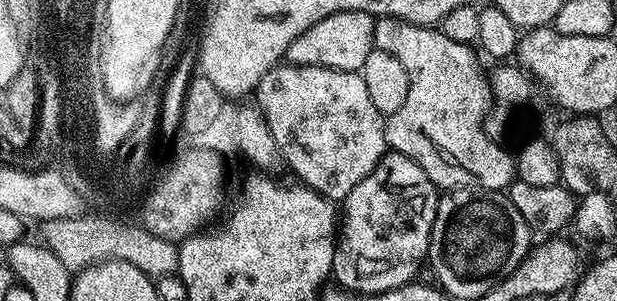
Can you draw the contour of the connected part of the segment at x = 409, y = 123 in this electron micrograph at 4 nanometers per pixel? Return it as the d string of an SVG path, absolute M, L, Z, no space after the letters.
M381 16L376 20L374 45L398 58L406 70L406 78L409 79L409 89L402 106L387 117L384 126L389 149L400 152L422 166L422 170L432 179L437 189L473 186L489 190L507 189L516 174L516 161L513 153L508 153L503 148L503 143L492 140L484 132L484 119L494 103L494 97L491 87L486 83L485 73L484 76L480 73L477 53L469 45L446 38L439 27L411 24L405 20L395 20L393 16Z

